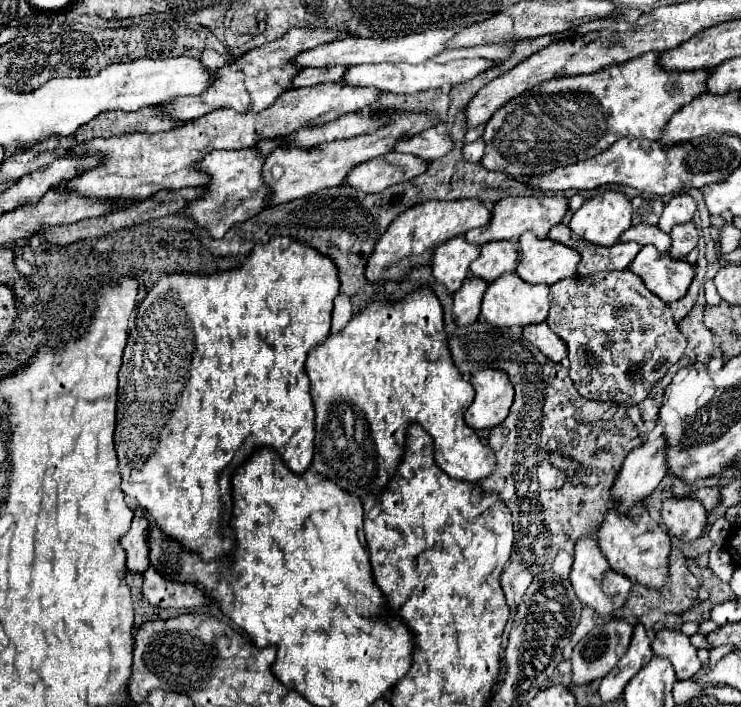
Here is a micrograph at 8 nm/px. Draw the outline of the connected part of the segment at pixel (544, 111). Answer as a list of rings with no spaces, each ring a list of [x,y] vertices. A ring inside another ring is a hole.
[[[646,53],[638,59],[630,59],[626,63],[604,67],[602,71],[590,75],[574,75],[574,77],[556,77],[540,83],[528,93],[522,93],[510,99],[504,107],[500,107],[492,119],[486,123],[482,133],[484,139],[484,155],[480,159],[482,167],[488,171],[502,171],[514,179],[524,179],[532,175],[540,175],[552,171],[562,165],[572,165],[578,161],[586,161],[606,149],[612,147],[622,137],[644,137],[650,141],[660,139],[662,127],[668,119],[690,103],[696,95],[704,93],[704,83],[708,71],[662,71],[656,65],[658,53]]]

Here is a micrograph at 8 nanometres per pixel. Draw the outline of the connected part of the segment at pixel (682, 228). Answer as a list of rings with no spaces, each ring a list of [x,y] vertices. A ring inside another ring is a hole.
[[[684,223],[684,225],[676,225],[670,231],[672,237],[672,247],[670,247],[670,257],[672,259],[686,259],[686,255],[696,249],[698,243],[698,231],[694,227],[694,223]]]

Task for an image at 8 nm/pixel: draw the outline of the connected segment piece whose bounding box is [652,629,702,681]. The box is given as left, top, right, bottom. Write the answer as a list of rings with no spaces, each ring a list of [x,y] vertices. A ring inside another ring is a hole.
[[[658,631],[652,641],[652,651],[654,655],[666,657],[672,663],[678,681],[692,679],[702,667],[700,659],[696,657],[696,647],[692,647],[688,637],[680,631]]]

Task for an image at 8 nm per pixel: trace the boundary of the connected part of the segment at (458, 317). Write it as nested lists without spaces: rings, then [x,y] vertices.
[[[468,277],[460,291],[454,293],[454,323],[458,327],[468,327],[476,323],[480,315],[480,301],[484,297],[488,283],[478,277]]]

